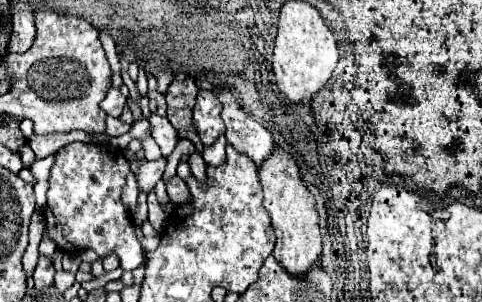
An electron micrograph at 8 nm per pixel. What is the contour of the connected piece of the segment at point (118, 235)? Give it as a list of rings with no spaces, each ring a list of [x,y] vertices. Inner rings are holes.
[[[70,143],[56,153],[56,163],[52,165],[48,179],[50,187],[44,221],[48,235],[62,251],[92,249],[102,259],[114,253],[124,271],[134,271],[145,263],[145,253],[136,239],[130,213],[120,201],[128,173],[128,161],[122,157],[122,151],[112,145]]]

